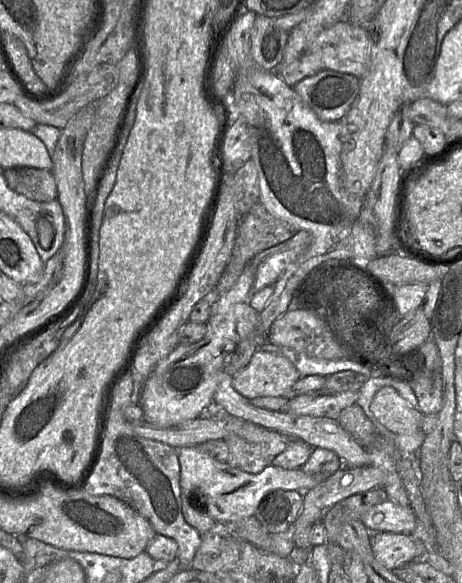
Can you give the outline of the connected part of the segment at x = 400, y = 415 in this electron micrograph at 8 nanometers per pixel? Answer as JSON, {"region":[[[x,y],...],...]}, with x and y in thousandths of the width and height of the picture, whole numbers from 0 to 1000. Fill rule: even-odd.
{"region":[[[848,664],[825,666],[799,700],[814,720],[855,744],[887,744],[911,738],[916,710]]]}

